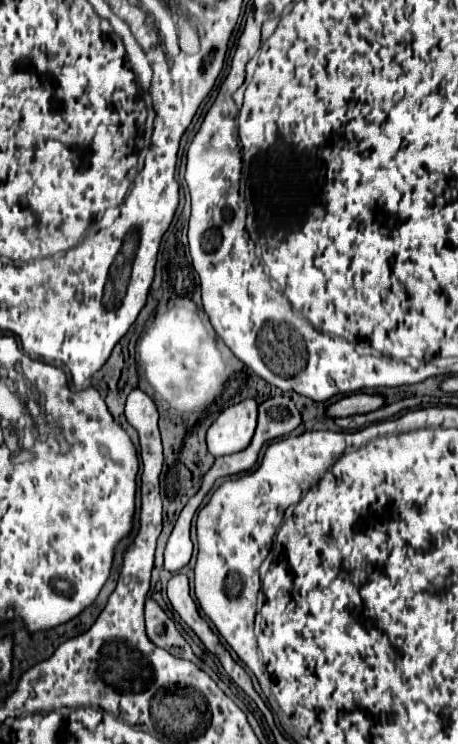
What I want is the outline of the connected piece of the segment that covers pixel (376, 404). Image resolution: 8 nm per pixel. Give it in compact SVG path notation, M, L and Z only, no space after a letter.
M352 394L342 398L340 402L328 408L328 416L352 416L352 414L366 414L384 406L384 396L380 394Z

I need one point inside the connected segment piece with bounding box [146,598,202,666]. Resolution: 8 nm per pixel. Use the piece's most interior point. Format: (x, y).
(161, 630)

